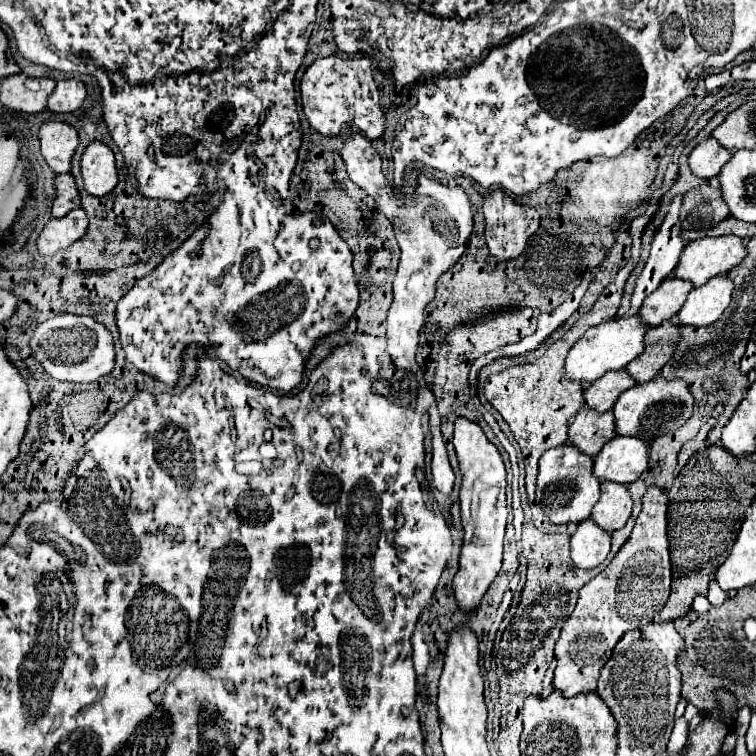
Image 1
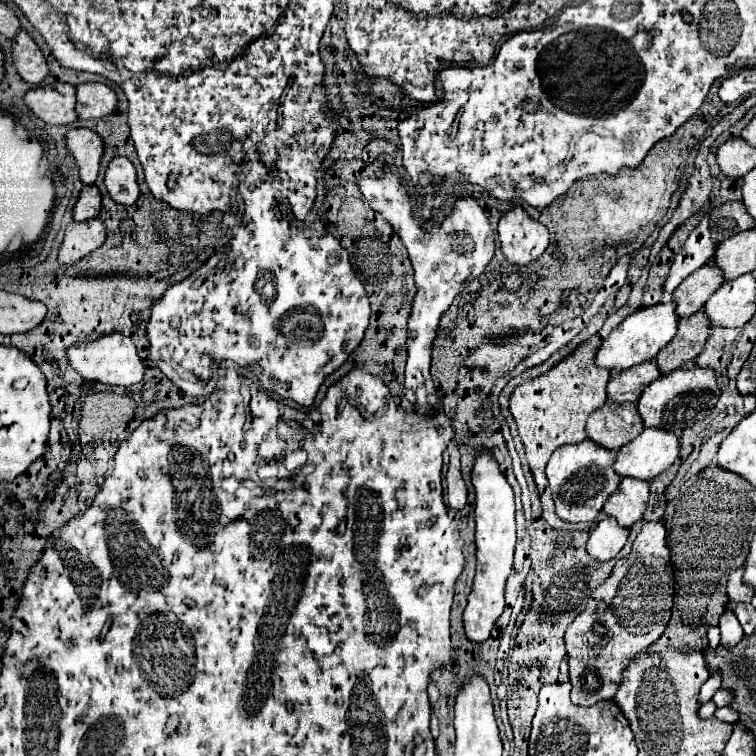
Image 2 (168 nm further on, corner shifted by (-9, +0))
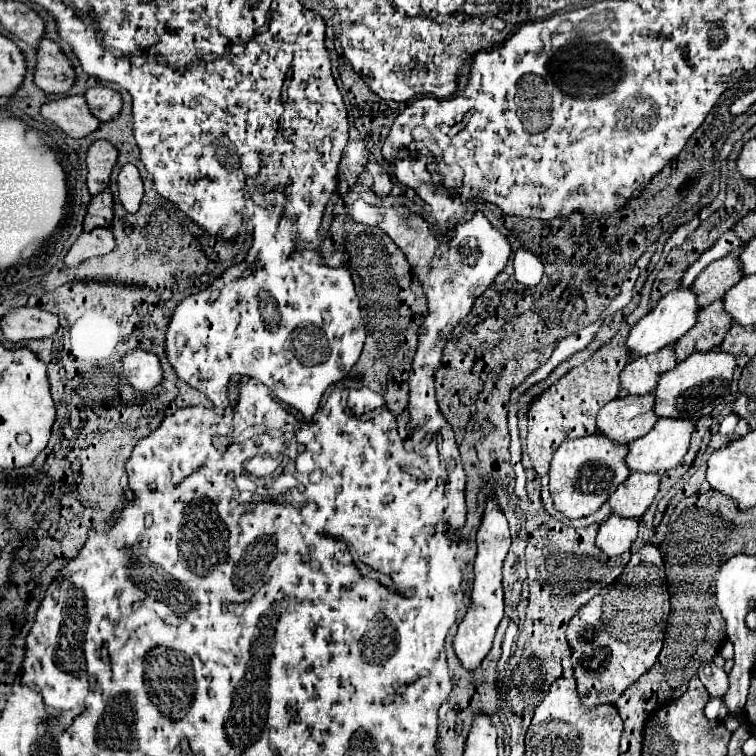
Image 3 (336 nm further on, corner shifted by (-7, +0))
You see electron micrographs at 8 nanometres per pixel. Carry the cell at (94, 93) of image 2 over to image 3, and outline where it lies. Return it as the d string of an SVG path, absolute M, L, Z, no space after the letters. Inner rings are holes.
M95 86L95 88L89 88L85 92L85 100L87 100L87 106L91 110L91 114L95 118L99 118L101 122L103 120L111 120L119 114L121 110L121 94L117 90L111 90L107 86Z

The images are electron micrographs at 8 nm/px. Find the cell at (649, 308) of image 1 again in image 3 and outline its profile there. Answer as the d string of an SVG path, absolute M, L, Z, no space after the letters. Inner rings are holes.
M729 254L727 258L711 262L693 282L691 290L695 290L699 298L699 306L707 306L715 300L721 300L725 290L735 286L735 282L741 280L741 266L735 254Z

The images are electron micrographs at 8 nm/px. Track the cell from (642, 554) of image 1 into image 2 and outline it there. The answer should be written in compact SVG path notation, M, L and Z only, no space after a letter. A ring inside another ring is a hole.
M647 522L637 534L631 554L623 560L617 560L611 576L605 580L605 584L593 590L587 608L565 630L569 678L573 684L571 700L577 706L593 706L601 700L613 698L623 682L623 670L665 632L669 616L671 616L673 592L675 592L673 568L669 560L671 556L669 556L665 538L667 538L667 532L661 522Z

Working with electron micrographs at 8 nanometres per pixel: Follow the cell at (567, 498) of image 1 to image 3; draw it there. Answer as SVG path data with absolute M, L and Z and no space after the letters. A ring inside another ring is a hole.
M591 434L575 440L565 440L551 460L549 490L555 508L567 518L583 518L597 512L617 486L629 476L625 466L627 446L613 444L603 434Z

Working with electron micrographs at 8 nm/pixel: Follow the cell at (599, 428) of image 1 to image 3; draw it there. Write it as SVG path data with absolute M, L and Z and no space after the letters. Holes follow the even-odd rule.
M651 392L643 396L619 396L597 414L597 430L619 444L631 444L645 436L655 422Z

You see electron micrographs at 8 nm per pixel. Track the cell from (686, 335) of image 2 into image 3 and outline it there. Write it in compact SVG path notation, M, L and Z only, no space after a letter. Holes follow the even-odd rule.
M711 302L699 310L699 322L673 344L677 362L685 360L693 352L707 352L719 346L725 332L731 328L731 318L723 310L723 302Z

